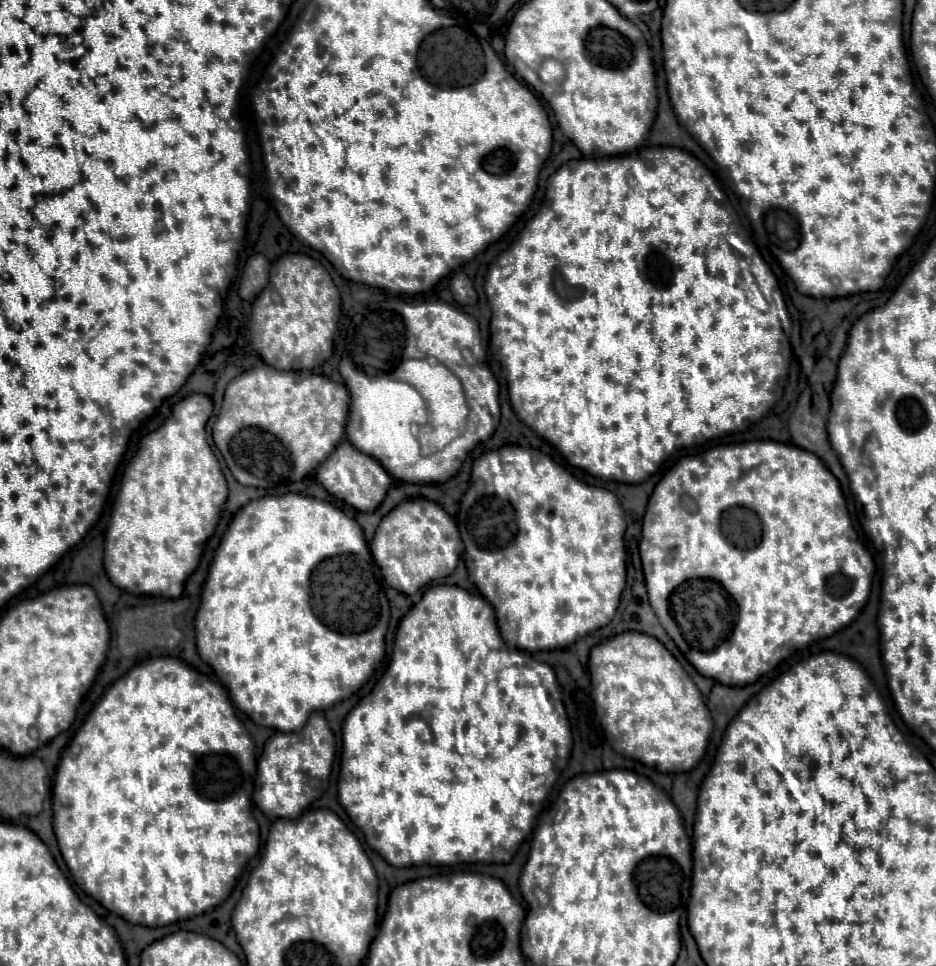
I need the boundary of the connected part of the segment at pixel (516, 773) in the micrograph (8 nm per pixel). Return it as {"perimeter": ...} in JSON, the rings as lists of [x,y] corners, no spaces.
{"perimeter":[[[435,585],[431,587],[429,591],[425,591],[423,599],[411,609],[411,613],[407,613],[397,629],[397,637],[395,637],[395,647],[393,647],[393,655],[391,655],[391,663],[385,671],[385,675],[377,681],[377,685],[373,687],[373,691],[355,707],[349,711],[349,715],[345,717],[345,723],[343,723],[343,753],[341,753],[341,781],[339,781],[339,801],[341,805],[347,809],[347,815],[351,817],[351,821],[365,833],[365,839],[367,839],[367,845],[371,849],[375,849],[387,863],[391,863],[393,867],[409,867],[409,865],[457,865],[457,863],[509,863],[511,857],[517,853],[519,845],[523,843],[523,839],[529,835],[529,831],[533,829],[533,823],[535,823],[535,817],[537,813],[541,811],[543,807],[543,801],[549,793],[549,789],[553,787],[555,779],[557,779],[557,771],[567,763],[569,755],[571,755],[571,745],[573,745],[573,739],[571,739],[571,729],[567,725],[567,714],[565,707],[563,707],[563,701],[561,700],[561,687],[557,682],[555,673],[549,665],[545,663],[539,663],[539,661],[533,661],[529,657],[529,653],[524,651],[522,653],[519,650],[510,649],[503,643],[501,635],[499,635],[499,629],[497,629],[497,621],[495,621],[495,611],[491,607],[491,603],[487,599],[483,599],[481,595],[469,595],[465,589],[461,587],[455,587],[455,585]]]}

